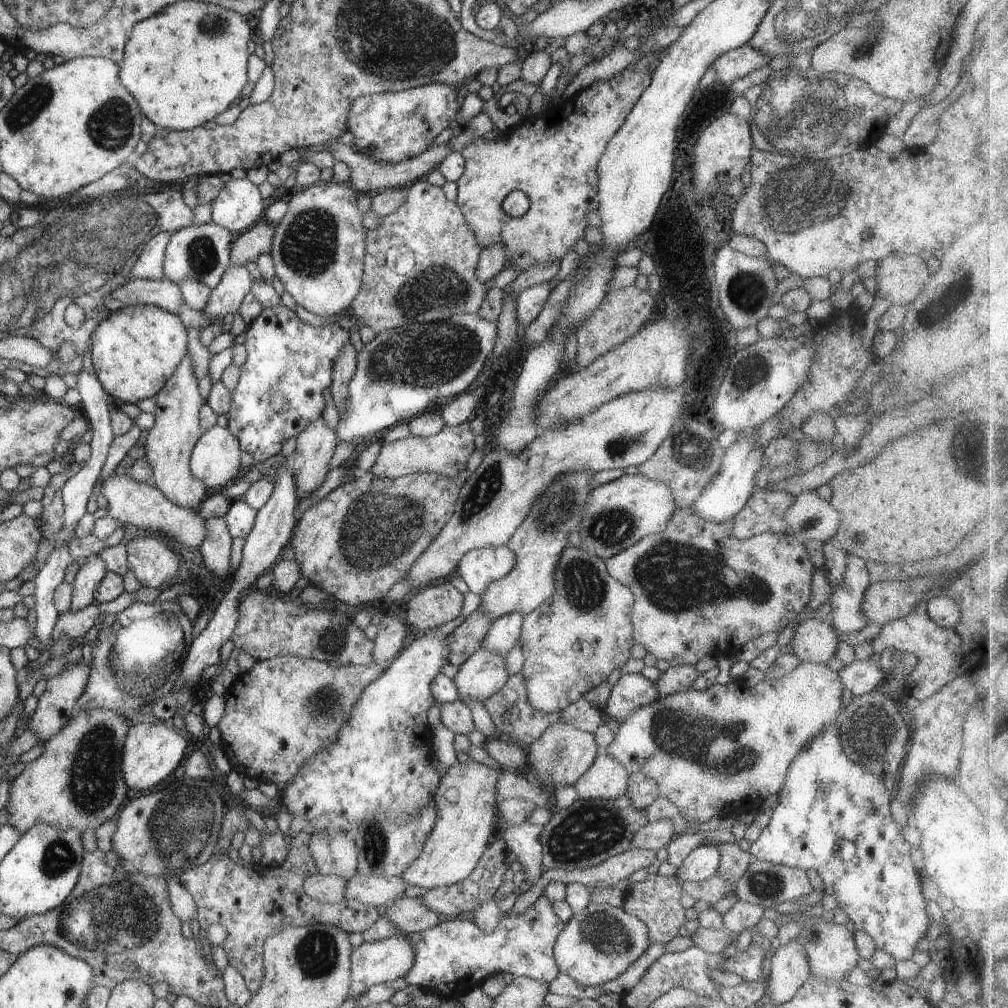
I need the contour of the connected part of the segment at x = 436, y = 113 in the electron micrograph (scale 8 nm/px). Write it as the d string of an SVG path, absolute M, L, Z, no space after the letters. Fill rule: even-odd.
M430 83L396 92L358 97L349 108L346 130L354 134L351 146L358 154L379 163L396 164L426 152L436 136L451 126L459 112L459 88Z

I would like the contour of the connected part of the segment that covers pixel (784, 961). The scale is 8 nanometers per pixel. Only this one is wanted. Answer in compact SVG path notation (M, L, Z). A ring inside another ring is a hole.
M797 939L786 946L776 946L772 953L772 971L765 994L770 996L774 1006L792 1000L800 986L811 977L811 972L809 962Z

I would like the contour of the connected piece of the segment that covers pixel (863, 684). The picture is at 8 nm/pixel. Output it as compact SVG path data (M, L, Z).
M855 660L839 670L838 676L843 688L850 690L853 696L860 696L874 690L882 684L885 672L877 662Z

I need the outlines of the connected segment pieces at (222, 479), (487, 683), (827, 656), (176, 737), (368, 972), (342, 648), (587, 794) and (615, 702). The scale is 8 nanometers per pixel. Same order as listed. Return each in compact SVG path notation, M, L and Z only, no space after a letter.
M214 425L203 433L191 452L190 468L194 478L201 481L209 493L220 492L224 487L237 481L245 471L240 461L242 454L239 441L228 428Z
M480 647L458 667L452 680L457 686L461 701L466 702L470 698L483 703L506 684L509 676L506 657Z
M813 618L798 620L790 643L792 654L802 663L827 663L834 656L839 632L828 622Z
M138 724L130 727L125 736L125 781L132 790L144 792L158 782L162 782L168 774L172 774L180 760L186 756L186 736L177 729L168 729L161 724Z
M396 933L394 936L367 943L364 941L354 948L351 954L351 987L350 995L362 994L370 985L395 981L406 976L406 973L414 966L415 948L409 934Z
M250 591L239 604L239 619L231 636L236 648L247 652L257 661L272 657L302 657L318 659L331 664L371 665L373 640L368 640L363 630L356 627L352 618L342 611L317 610L307 604L291 600L288 594L275 591Z
M600 751L592 766L575 782L580 799L614 800L627 794L629 772L614 757Z
M627 673L612 687L602 712L606 720L610 718L622 724L631 713L652 704L658 698L660 696L654 682L642 673Z

